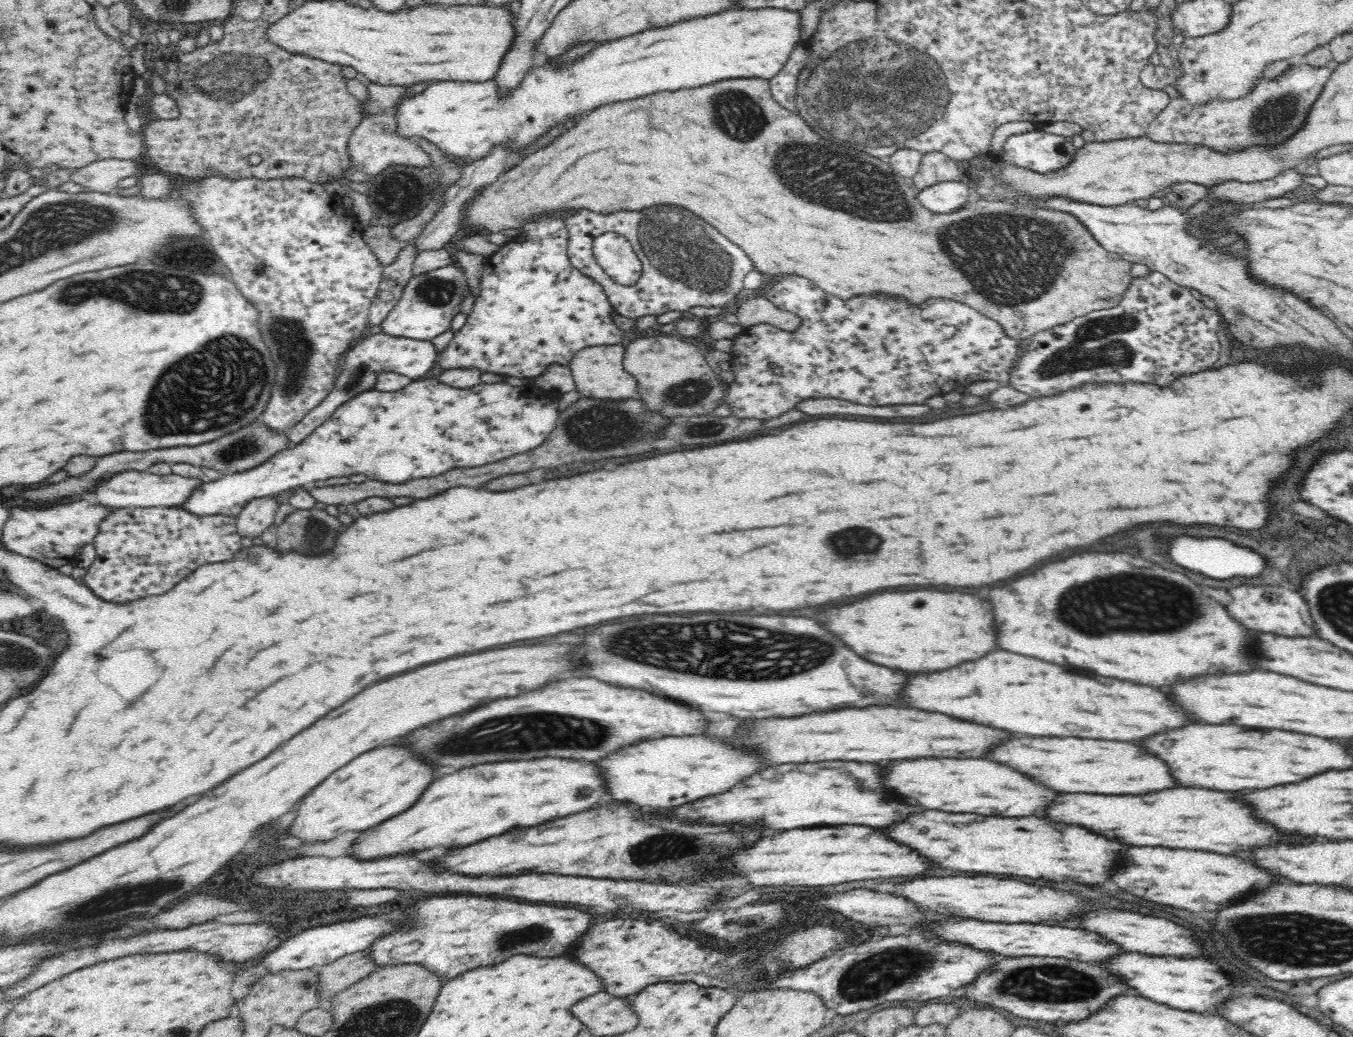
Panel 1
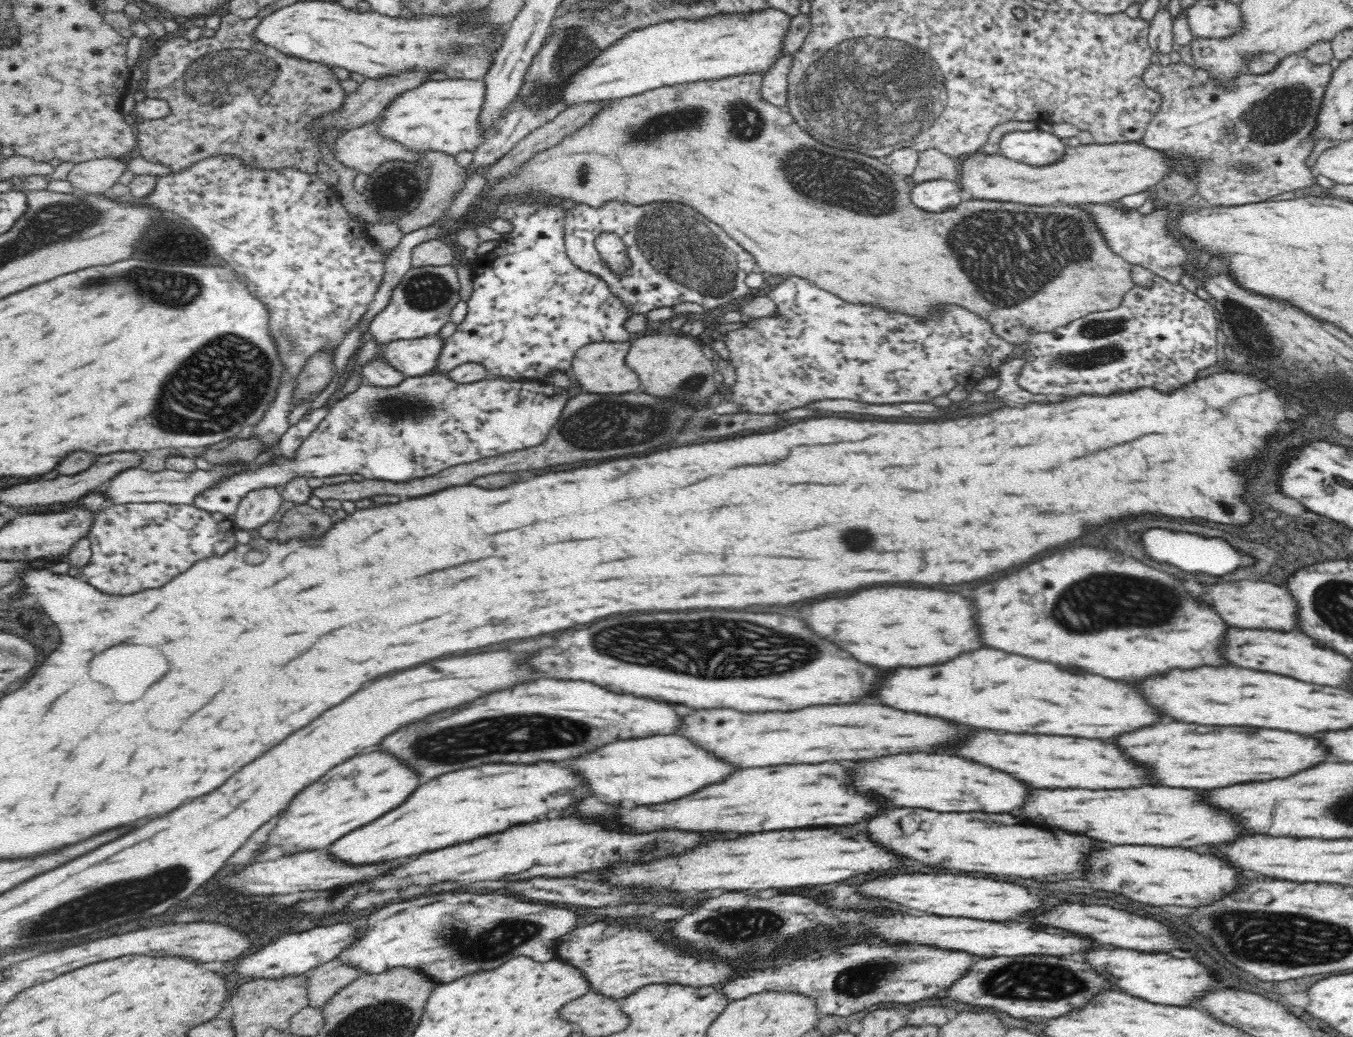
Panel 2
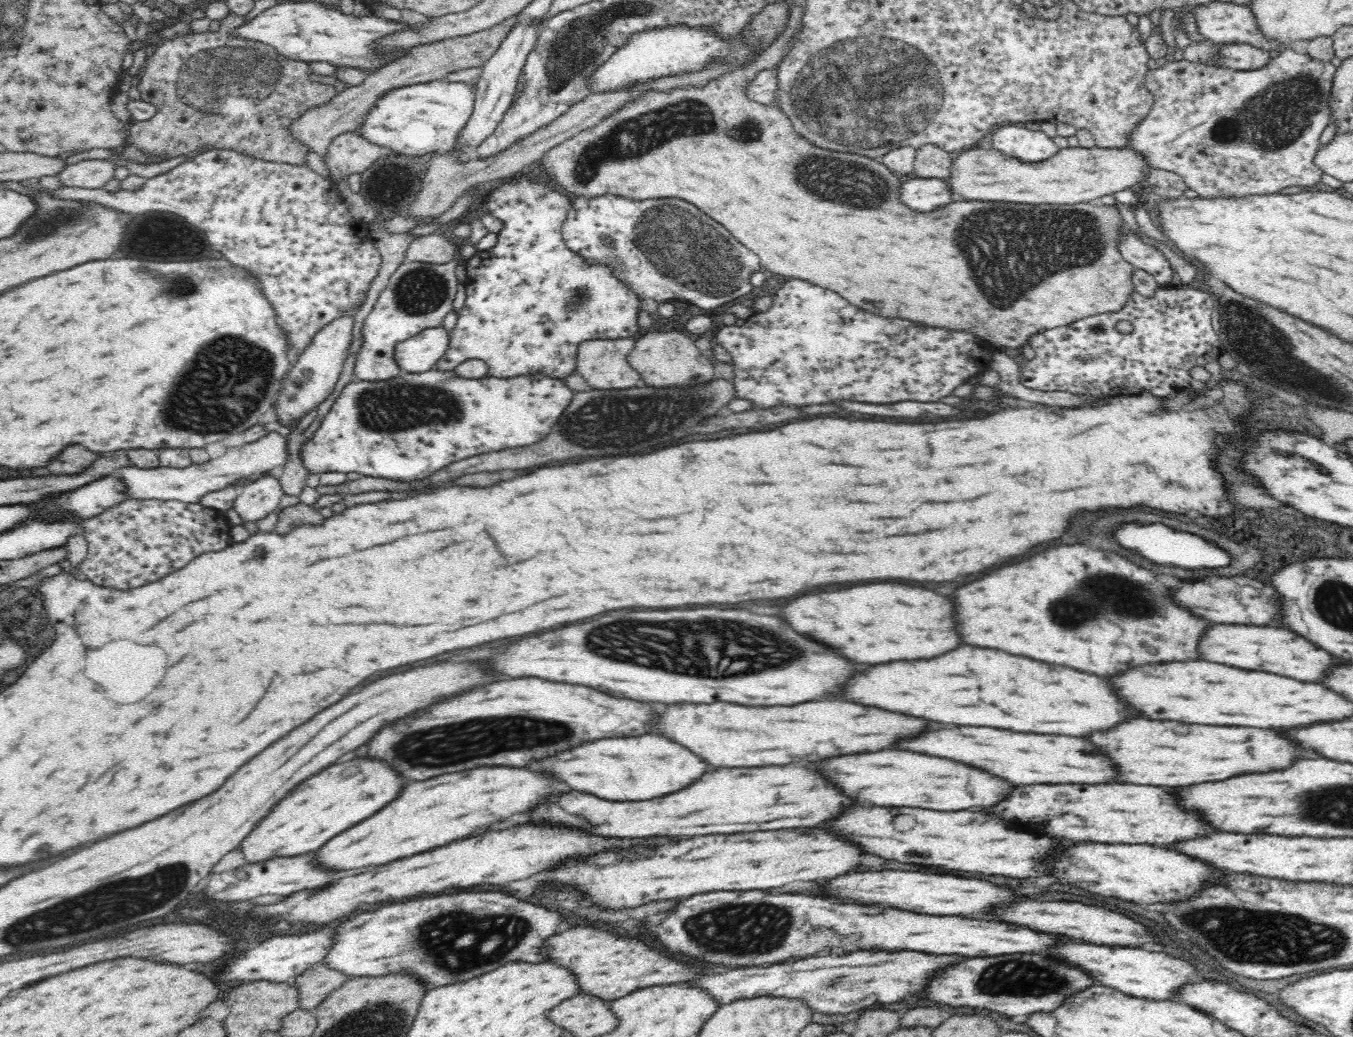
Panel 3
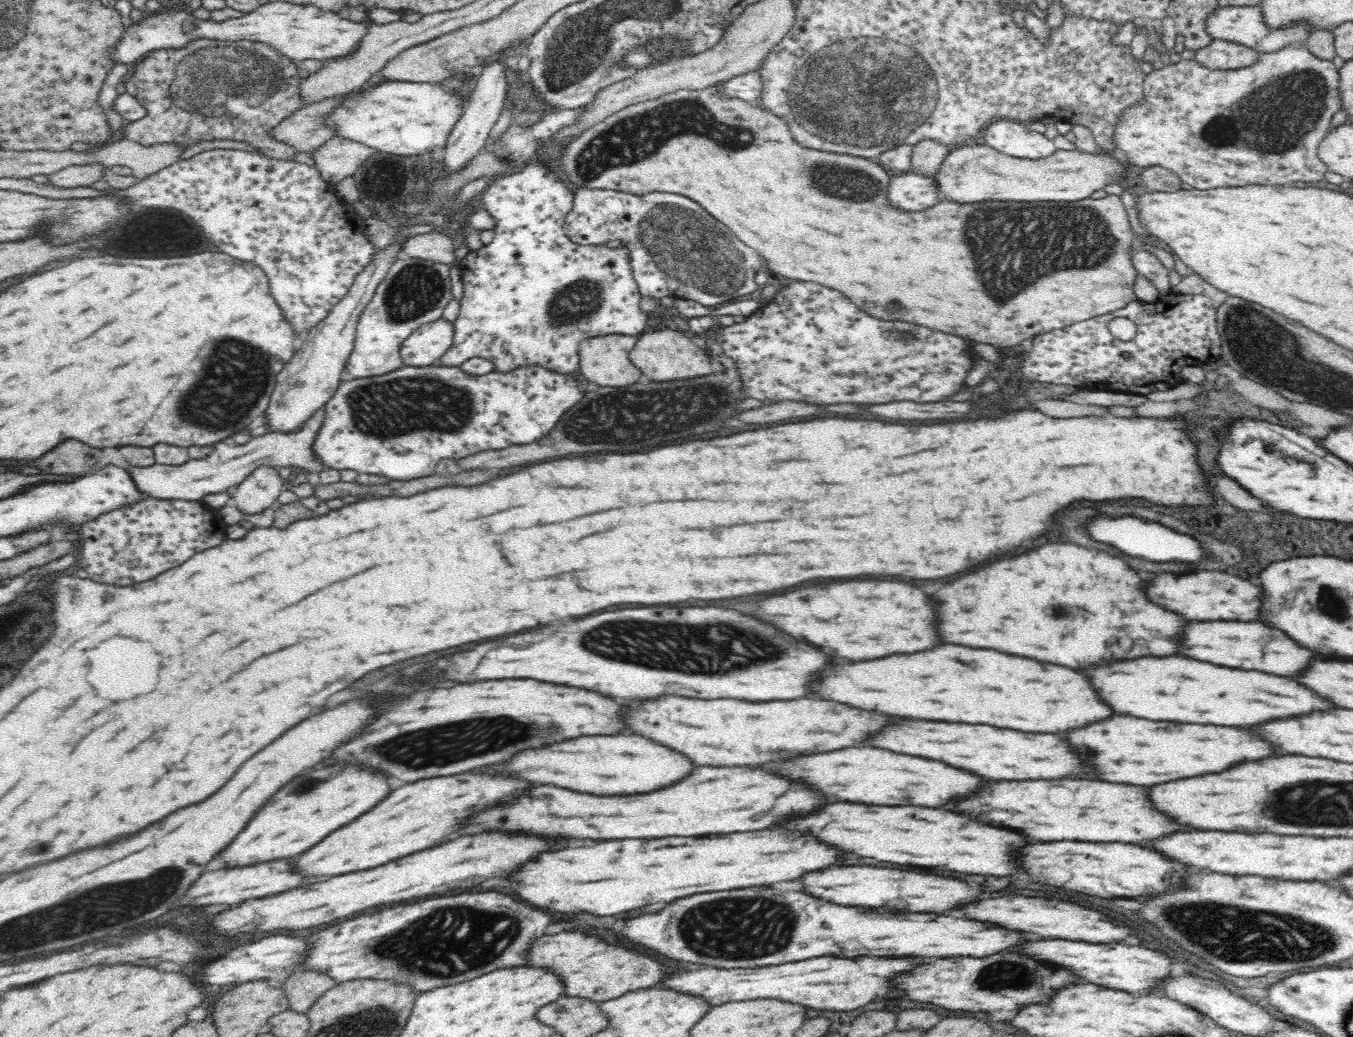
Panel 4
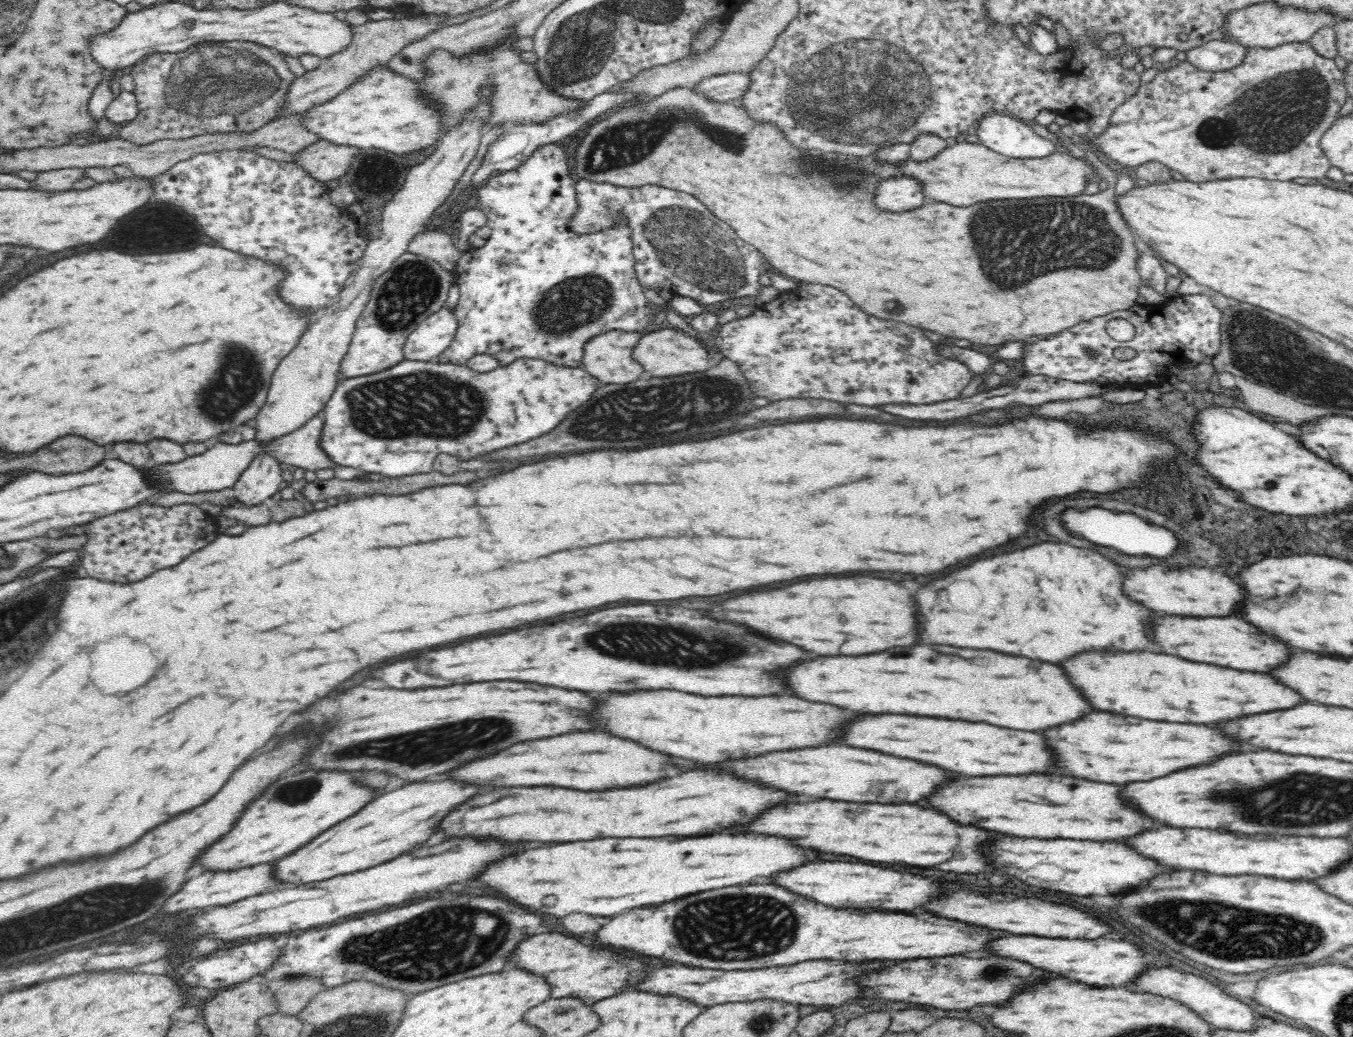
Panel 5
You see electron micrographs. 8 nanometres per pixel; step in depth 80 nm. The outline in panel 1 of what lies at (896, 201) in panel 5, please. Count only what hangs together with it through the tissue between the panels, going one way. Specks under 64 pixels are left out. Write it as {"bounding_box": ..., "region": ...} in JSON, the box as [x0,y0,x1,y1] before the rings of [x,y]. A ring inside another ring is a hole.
{"bounding_box":[917,178,970,214],"region":[[[966,178],[960,181],[941,182],[921,190],[917,197],[932,212],[952,214],[970,203],[970,187]]]}

